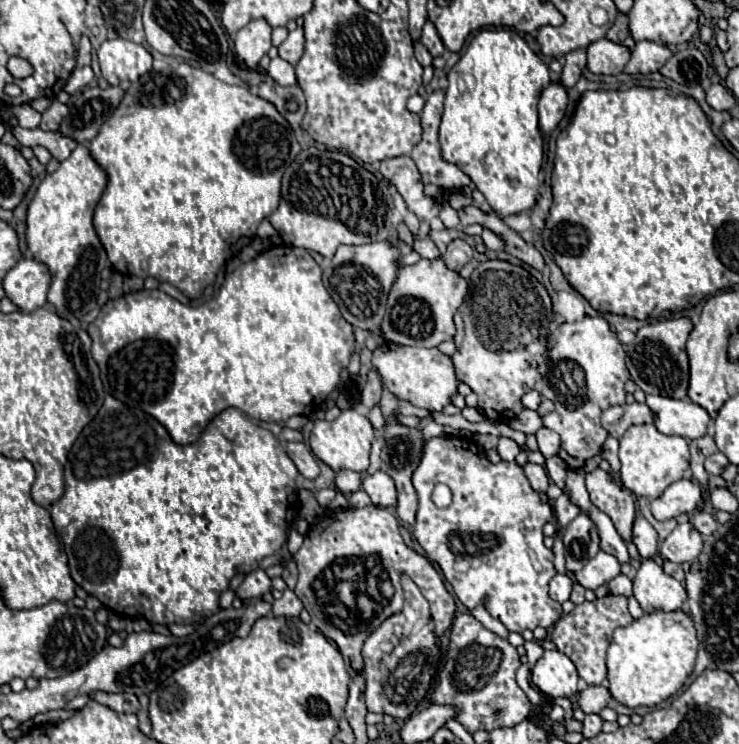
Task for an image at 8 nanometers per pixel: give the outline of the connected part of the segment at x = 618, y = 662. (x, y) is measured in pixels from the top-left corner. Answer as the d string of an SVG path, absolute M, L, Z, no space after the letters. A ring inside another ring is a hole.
M656 611L634 619L630 625L614 631L610 649L608 649L608 691L610 695L630 709L636 707L654 707L676 691L682 689L684 681L694 669L696 663L696 629L692 617L682 611Z

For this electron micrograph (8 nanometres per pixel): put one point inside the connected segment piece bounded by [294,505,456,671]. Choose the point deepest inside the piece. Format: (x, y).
(349, 570)

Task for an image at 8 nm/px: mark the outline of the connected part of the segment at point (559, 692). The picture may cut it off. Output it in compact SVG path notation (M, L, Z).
M558 649L544 651L544 655L538 659L530 675L532 675L532 683L546 697L572 697L578 691L576 667Z

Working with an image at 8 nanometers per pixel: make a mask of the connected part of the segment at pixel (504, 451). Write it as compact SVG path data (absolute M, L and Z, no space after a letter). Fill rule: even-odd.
M500 437L496 449L498 449L498 455L500 455L504 461L514 461L514 457L516 457L518 451L520 451L520 447L518 447L512 439L508 439L508 437Z

